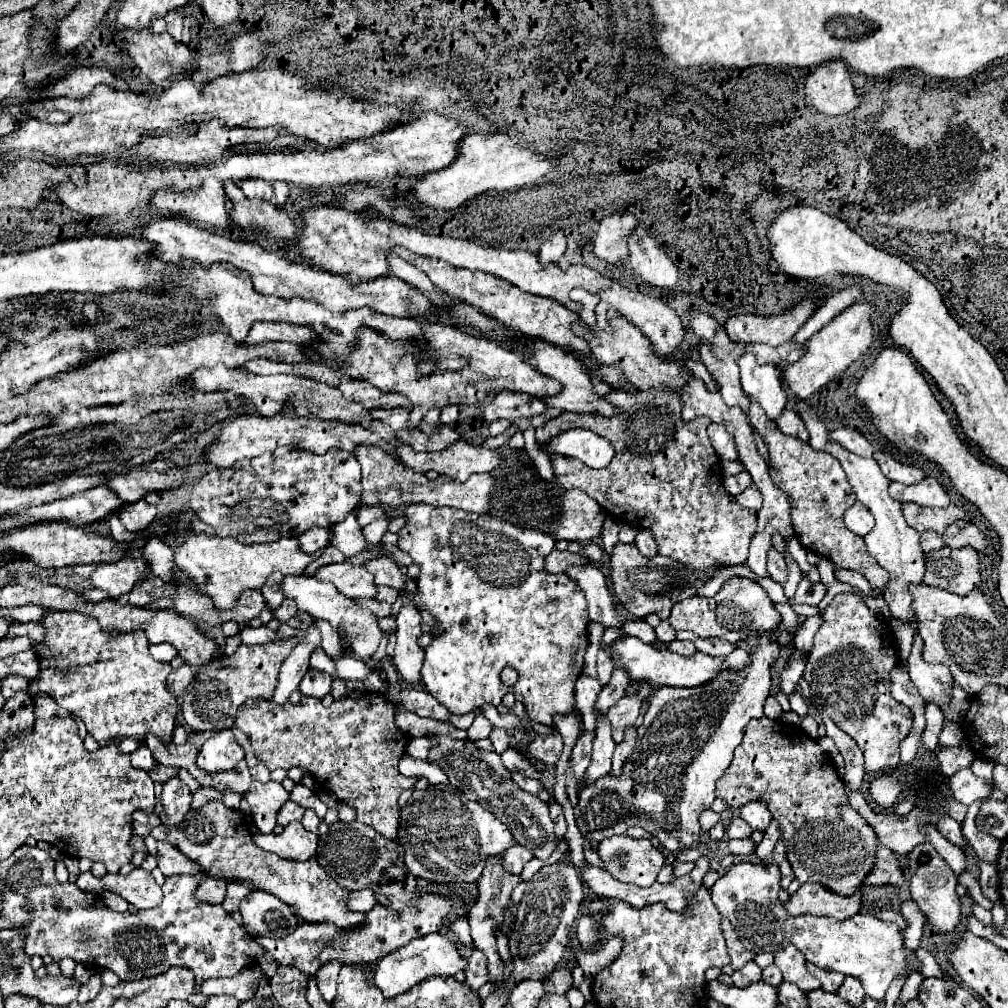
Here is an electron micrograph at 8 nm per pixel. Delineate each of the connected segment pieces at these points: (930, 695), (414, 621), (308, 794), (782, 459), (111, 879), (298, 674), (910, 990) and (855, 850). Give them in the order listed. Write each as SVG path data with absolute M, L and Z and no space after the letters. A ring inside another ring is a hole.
M916 633L908 657L908 675L926 703L936 703L938 707L942 707L948 703L948 697L952 693L952 677L946 667L926 663L922 657L922 647L924 641Z
M404 601L404 607L396 615L398 631L396 631L396 651L394 651L394 667L398 669L400 677L410 683L418 685L422 681L420 669L424 661L424 649L418 645L420 637L420 613L414 609L412 601Z
M296 785L294 791L290 793L290 799L292 799L294 803L302 805L304 809L312 809L312 811L318 813L320 817L326 815L324 803L318 799L318 795L316 795L312 789L308 789L308 787L304 787L304 785Z
M752 397L746 417L768 447L768 473L774 485L780 487L788 497L792 527L802 547L834 561L836 567L862 573L872 587L880 589L888 581L886 569L882 569L878 561L874 561L874 557L868 553L864 539L844 525L844 511L856 503L856 497L850 489L850 483L846 481L846 473L842 473L842 465L838 465L838 459L830 457L826 451L814 451L808 443L782 433L778 425L770 421L766 413L762 413L762 407L756 405Z
M136 867L128 875L106 873L102 879L92 875L90 871L88 873L80 873L76 885L82 891L94 893L94 895L98 895L102 891L114 891L120 897L124 897L128 903L138 907L138 909L150 909L150 907L154 907L154 905L158 905L162 901L160 885L142 867Z
M310 621L308 629L306 629L306 637L302 641L298 641L298 645L294 647L294 651L290 653L290 657L282 663L280 669L280 681L276 687L276 693L272 697L272 703L286 703L290 699L290 695L298 689L304 673L308 671L308 659L312 655L312 651L316 647L320 647L320 631L316 627L314 621Z
M914 973L910 979L906 979L904 989L902 989L902 993L900 993L900 1003L902 1003L902 1005L908 1003L910 999L916 999L918 987L920 987L922 981L924 981L924 975L922 975L922 973Z
M768 717L754 719L746 727L744 741L736 747L732 765L718 779L716 797L724 799L728 807L738 809L746 801L766 801L774 819L782 825L782 841L786 845L788 861L794 869L794 875L800 883L822 883L834 893L854 895L862 885L866 875L874 867L878 839L868 821L848 805L848 795L844 791L844 783L838 777L836 765L830 757L822 753L818 743L810 739L800 727L792 727L786 723L770 721Z

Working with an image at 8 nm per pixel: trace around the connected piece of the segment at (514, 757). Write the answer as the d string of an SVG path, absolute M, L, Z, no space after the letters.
M508 747L508 749L500 755L500 759L502 759L502 763L504 763L504 767L506 767L508 771L520 771L520 773L524 773L526 777L542 779L542 775L540 775L540 773L536 771L536 767L528 761L528 757L522 755L520 751L516 751L514 747Z

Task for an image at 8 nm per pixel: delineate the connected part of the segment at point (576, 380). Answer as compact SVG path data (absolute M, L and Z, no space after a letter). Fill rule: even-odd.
M538 341L538 357L526 357L526 361L530 361L530 365L534 365L534 369L538 369L540 373L546 373L548 377L558 377L558 381L562 381L562 393L558 393L558 397L550 397L550 401L544 401L548 407L558 407L572 413L600 413L604 417L620 413L610 401L594 391L594 379L582 367L582 361L576 355L564 353L560 347L546 341Z

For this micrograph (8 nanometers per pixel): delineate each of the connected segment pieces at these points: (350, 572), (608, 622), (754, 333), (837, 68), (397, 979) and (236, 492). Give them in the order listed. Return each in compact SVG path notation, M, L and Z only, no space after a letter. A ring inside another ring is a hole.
M352 563L324 565L314 573L314 577L320 581L334 583L336 589L346 597L376 597L378 593L374 575L364 565Z
M570 567L566 569L566 575L570 575L574 581L580 583L586 601L588 601L588 613L590 613L590 621L596 621L604 627L622 627L624 625L624 617L618 613L618 609L614 607L614 597L608 591L606 579L602 575L600 569L596 567Z
M804 295L794 307L786 309L782 315L736 315L726 321L728 335L738 343L770 343L770 345L782 345L786 339L792 339L796 331L812 317L812 313L820 307L816 295Z
M830 61L816 67L806 79L804 93L824 115L842 115L858 107L852 77L842 61Z
M436 931L430 935L418 937L418 939L410 941L408 945L404 945L402 949L388 953L384 959L380 959L378 965L374 967L376 969L374 981L376 981L376 987L382 991L382 995L386 999L390 999L390 997L396 997L400 993L410 991L414 985L422 983L426 977L456 975L458 971L466 969L466 965L468 965L468 961L458 953L456 943L452 939L448 939L444 933Z
M276 449L256 459L248 459L234 469L232 475L230 469L212 467L200 483L192 487L190 503L200 521L214 527L220 537L232 537L246 545L270 543L278 541L278 537L300 537L310 525L330 529L360 505L360 463L354 453L346 453L342 449L330 449L326 455Z

